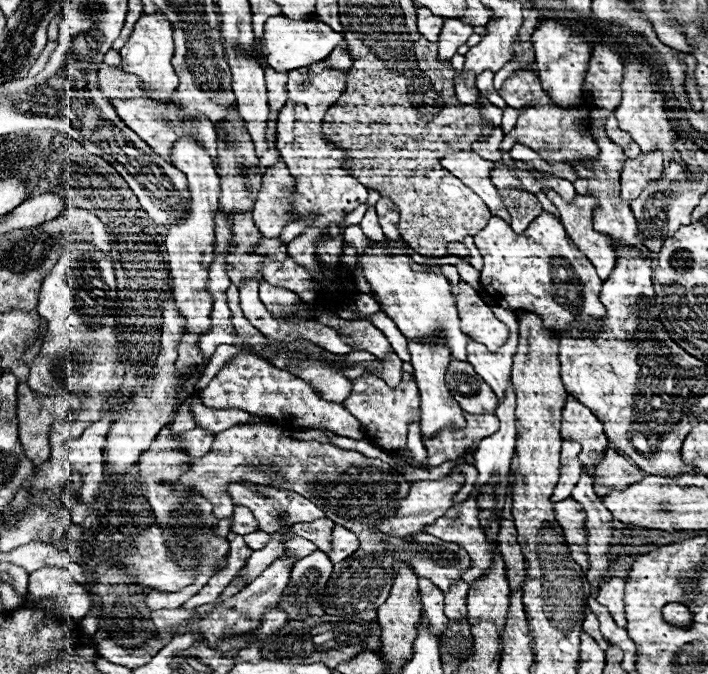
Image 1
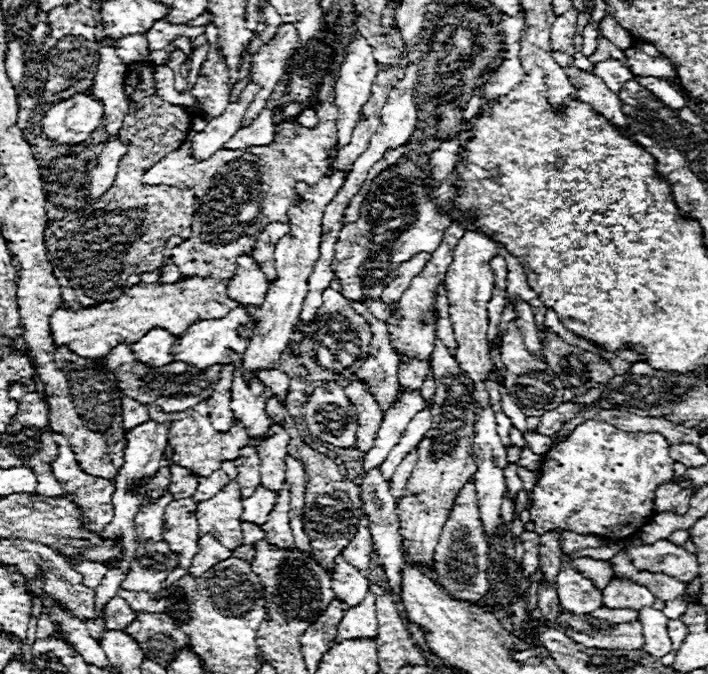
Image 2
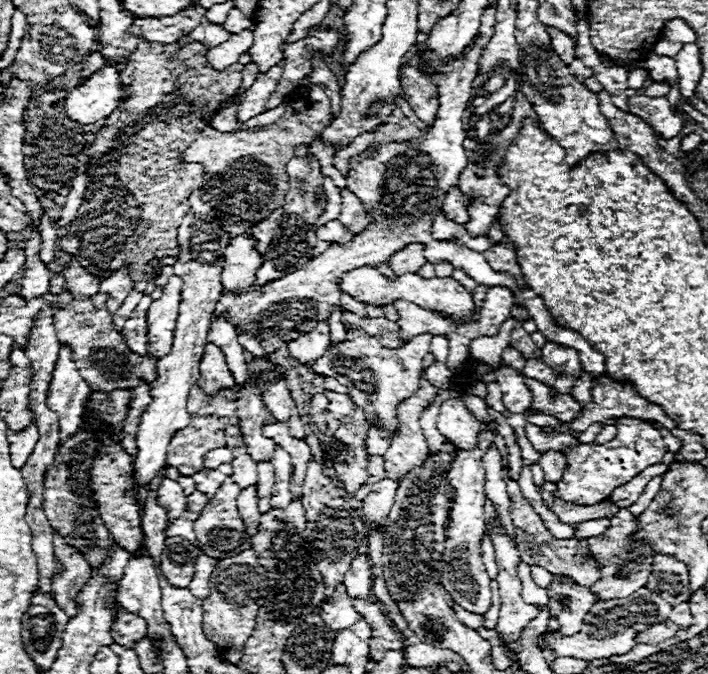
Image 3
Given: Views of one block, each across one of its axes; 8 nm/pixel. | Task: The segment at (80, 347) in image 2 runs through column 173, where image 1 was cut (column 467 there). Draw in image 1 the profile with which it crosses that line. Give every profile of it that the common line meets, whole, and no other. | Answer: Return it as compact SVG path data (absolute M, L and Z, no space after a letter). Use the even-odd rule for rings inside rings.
M458 282L452 286L458 302L458 316L462 322L462 332L474 336L474 340L488 346L490 352L496 352L502 344L506 344L510 330L504 322L500 322L490 306L478 296L478 292L466 282Z

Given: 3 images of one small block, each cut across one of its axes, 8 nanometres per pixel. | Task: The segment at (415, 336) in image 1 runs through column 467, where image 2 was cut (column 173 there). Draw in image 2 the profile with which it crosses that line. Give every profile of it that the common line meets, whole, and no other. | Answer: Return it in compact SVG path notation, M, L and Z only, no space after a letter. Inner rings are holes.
M152 328L136 344L132 344L132 350L140 362L150 366L164 366L172 362L172 346L178 338L180 336L172 336L168 330Z

